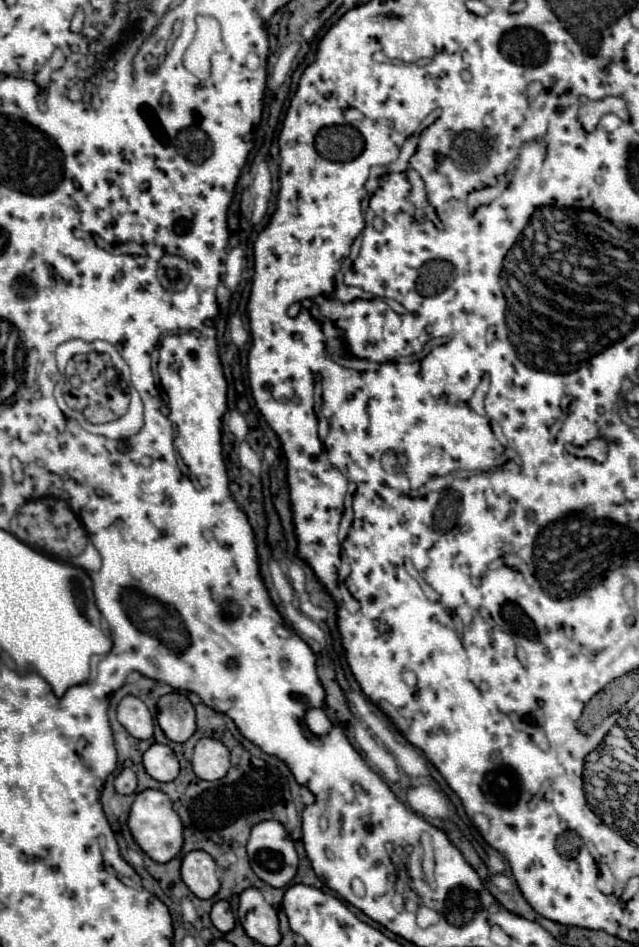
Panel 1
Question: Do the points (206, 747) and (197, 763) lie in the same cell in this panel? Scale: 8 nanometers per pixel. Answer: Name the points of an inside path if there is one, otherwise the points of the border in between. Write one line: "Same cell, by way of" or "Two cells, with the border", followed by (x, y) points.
Same cell, by way of (204, 755)

